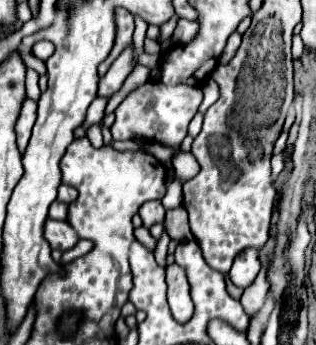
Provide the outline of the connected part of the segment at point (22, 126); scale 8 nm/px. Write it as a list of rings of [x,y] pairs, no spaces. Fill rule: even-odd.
[[[26,99],[24,105],[22,105],[18,123],[16,123],[16,135],[18,135],[20,153],[26,151],[26,145],[28,145],[28,139],[30,139],[30,131],[34,127],[34,121],[36,121],[36,101]]]

